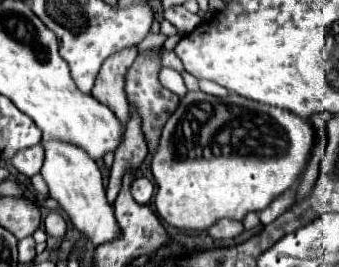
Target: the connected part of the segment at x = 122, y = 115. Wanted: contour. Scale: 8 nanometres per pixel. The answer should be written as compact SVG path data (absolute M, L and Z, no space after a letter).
M137 45L133 49L121 49L119 53L111 55L109 61L105 61L99 69L99 77L95 79L95 85L91 89L91 95L107 105L117 117L119 121L125 125L131 111L127 105L127 97L123 91L123 79L127 69L133 65L137 57Z

